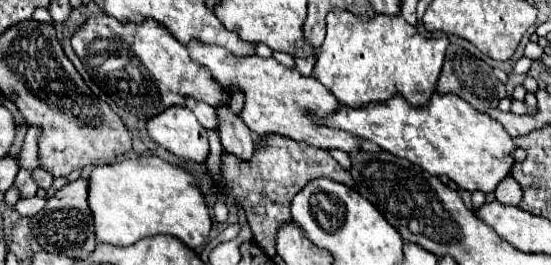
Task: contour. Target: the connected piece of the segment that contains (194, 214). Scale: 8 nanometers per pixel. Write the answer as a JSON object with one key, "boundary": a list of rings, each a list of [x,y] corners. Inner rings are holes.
{"boundary":[[[129,157],[95,167],[89,175],[89,205],[95,217],[97,241],[117,247],[131,245],[143,237],[165,233],[195,249],[207,241],[211,231],[211,215],[195,179],[185,169],[171,165],[159,157]]]}

